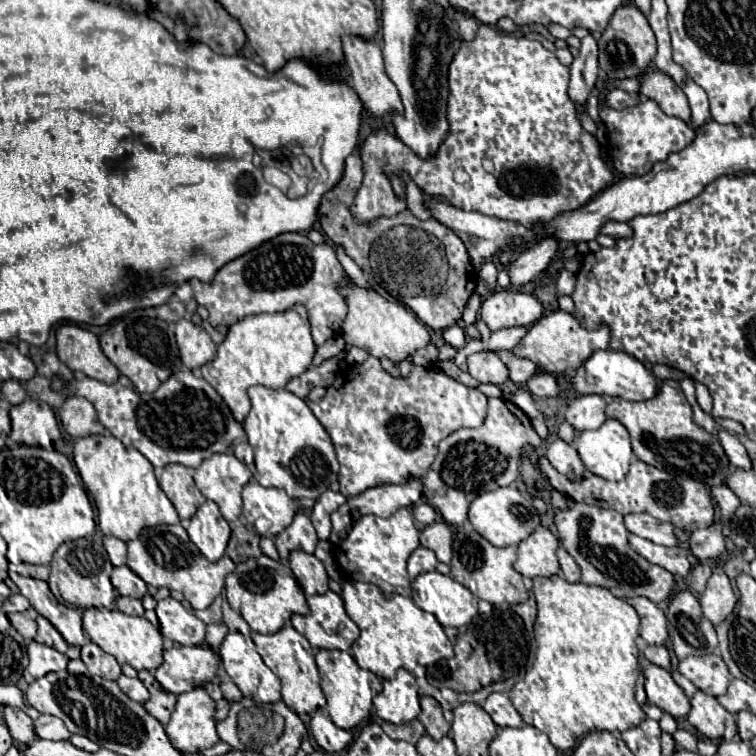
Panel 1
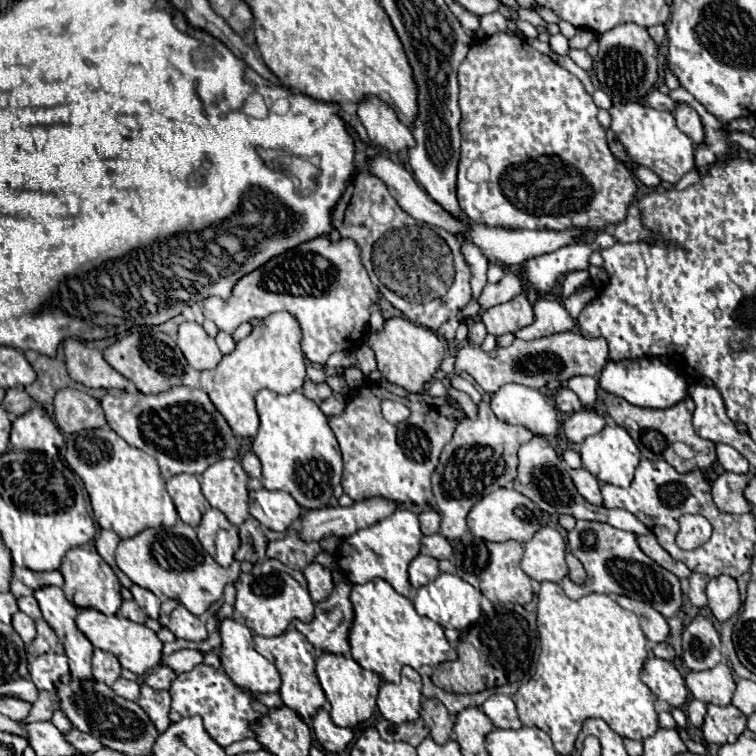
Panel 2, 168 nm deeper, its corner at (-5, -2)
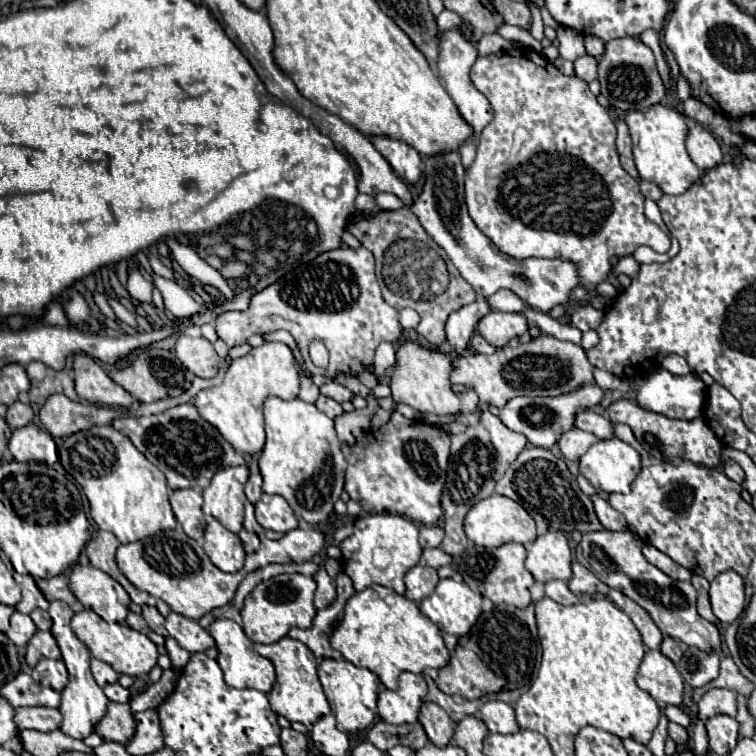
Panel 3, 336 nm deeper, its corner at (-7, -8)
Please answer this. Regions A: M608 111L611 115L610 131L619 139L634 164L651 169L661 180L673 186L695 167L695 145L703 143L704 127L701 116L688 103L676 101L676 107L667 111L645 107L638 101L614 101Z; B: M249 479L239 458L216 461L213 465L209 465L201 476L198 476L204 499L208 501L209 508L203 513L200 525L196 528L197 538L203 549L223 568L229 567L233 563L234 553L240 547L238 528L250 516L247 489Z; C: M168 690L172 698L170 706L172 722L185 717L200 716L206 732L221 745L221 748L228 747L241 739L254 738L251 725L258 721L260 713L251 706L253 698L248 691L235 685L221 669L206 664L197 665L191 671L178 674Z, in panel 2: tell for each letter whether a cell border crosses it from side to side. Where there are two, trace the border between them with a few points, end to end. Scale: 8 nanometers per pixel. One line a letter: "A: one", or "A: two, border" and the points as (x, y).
A: two, border (672, 111), (676, 126), (694, 145)
B: two, border (209, 507), (218, 508), (238, 527)
C: one

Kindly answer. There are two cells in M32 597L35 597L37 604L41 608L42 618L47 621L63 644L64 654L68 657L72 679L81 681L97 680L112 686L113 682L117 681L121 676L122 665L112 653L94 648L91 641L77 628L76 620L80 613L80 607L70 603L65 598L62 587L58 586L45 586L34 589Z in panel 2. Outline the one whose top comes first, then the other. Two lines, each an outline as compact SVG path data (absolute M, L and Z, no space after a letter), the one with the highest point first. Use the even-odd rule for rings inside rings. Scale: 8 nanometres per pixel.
M45 586L40 589L34 589L32 597L35 597L37 604L41 608L42 618L51 626L54 633L59 637L64 647L64 654L68 657L70 674L74 680L94 680L92 674L92 655L94 645L91 641L83 635L79 628L77 628L76 620L80 613L80 607L70 603L62 587Z
M94 648L92 655L92 674L94 680L112 686L121 676L122 665L117 657L107 651Z

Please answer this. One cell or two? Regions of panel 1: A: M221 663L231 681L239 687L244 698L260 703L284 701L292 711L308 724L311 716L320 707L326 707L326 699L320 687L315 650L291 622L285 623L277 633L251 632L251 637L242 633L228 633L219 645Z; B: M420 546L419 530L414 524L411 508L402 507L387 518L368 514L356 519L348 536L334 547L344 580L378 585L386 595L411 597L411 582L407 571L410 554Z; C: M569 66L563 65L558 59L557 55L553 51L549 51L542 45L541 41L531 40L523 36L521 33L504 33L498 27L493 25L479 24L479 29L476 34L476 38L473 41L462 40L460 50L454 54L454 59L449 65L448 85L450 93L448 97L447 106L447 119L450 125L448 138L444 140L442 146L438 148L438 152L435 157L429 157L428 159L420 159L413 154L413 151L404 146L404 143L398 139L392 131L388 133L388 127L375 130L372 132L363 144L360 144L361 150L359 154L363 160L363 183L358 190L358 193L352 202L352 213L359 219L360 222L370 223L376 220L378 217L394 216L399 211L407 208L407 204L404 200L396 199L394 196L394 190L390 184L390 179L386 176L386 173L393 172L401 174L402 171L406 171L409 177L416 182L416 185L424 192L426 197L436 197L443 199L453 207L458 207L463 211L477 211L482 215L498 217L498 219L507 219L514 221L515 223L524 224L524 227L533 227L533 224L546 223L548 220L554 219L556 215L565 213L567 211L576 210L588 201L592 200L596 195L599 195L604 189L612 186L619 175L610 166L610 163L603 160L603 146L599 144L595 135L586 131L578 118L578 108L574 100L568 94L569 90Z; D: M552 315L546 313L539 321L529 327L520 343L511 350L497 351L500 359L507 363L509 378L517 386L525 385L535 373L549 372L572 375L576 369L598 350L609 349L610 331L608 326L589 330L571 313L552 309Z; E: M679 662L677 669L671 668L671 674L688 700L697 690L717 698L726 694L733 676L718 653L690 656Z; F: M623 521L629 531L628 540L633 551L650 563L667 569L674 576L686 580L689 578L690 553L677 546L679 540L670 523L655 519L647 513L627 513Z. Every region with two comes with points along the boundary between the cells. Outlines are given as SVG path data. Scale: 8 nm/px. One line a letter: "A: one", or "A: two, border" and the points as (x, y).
A: two, border (250, 637), (255, 650), (263, 662), (279, 678), (281, 699)
B: one
C: one
D: two, border (511, 350), (517, 357), (527, 358), (545, 371)
E: two, border (677, 669), (695, 686), (696, 690)
F: two, border (629, 534), (637, 534), (658, 544), (676, 546)

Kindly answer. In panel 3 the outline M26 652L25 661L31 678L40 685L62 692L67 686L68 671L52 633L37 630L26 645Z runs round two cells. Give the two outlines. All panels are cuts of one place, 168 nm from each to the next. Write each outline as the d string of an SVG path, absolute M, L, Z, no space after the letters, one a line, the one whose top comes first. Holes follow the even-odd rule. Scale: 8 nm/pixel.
M37 630L33 638L26 645L25 661L27 669L32 669L41 659L62 660L62 654L59 650L57 640L50 631Z
M44 658L29 670L31 678L40 685L52 687L59 692L62 692L62 689L67 686L68 671L63 660Z

